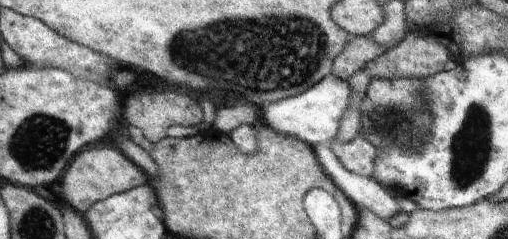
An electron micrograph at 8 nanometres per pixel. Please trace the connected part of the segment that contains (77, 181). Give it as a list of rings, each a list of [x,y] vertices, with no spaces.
[[[107,141],[95,144],[76,154],[67,165],[54,190],[58,193],[59,199],[63,199],[69,208],[83,215],[91,208],[91,205],[111,195],[143,186],[148,183],[147,179],[148,177],[140,168],[127,160],[127,157],[120,153],[117,147]]]

